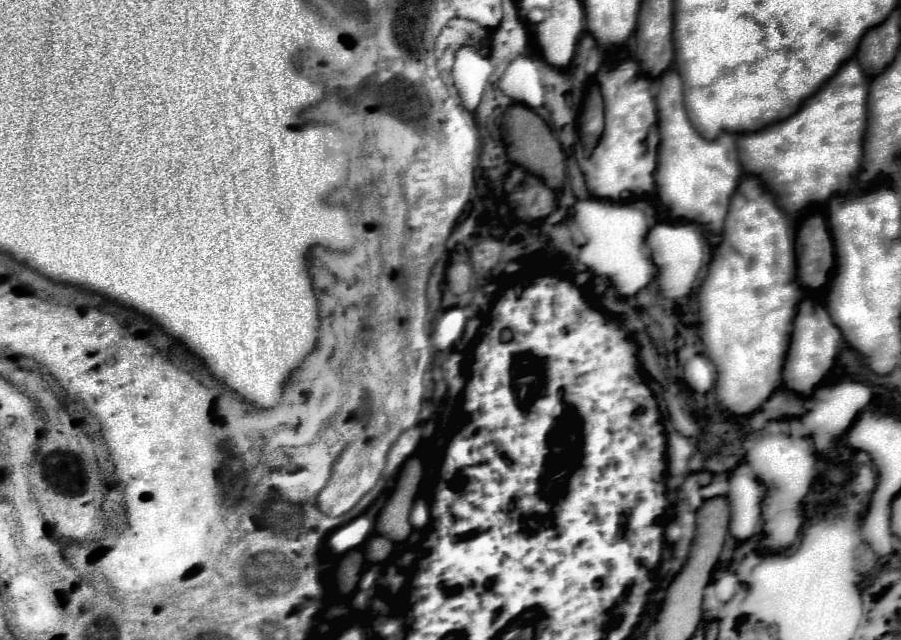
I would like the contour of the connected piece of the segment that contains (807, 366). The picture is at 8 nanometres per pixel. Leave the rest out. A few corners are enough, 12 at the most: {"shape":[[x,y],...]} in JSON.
{"shape":[[821,303],[795,317],[783,385],[811,397],[831,373],[841,331]]}

